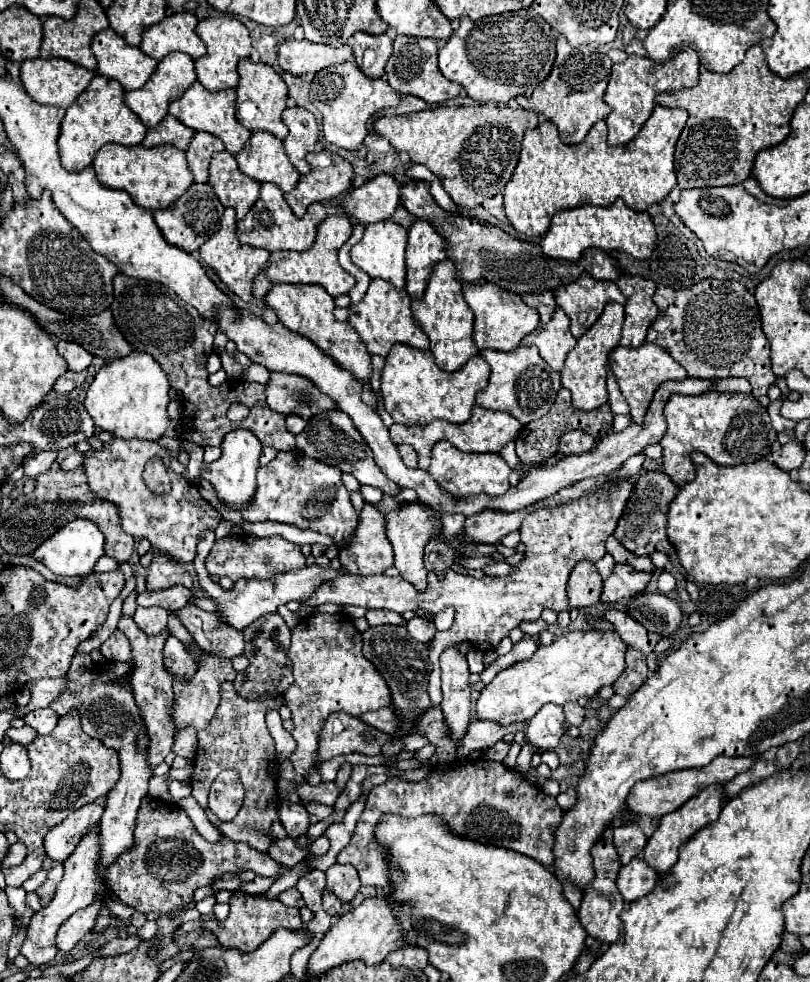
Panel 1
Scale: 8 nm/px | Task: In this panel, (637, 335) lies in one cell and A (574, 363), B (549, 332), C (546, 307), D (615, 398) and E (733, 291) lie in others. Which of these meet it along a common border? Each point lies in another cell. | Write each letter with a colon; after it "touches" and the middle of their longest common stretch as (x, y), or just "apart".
A: touches (622, 324)
B: apart
C: apart
D: apart
E: touches (655, 315)

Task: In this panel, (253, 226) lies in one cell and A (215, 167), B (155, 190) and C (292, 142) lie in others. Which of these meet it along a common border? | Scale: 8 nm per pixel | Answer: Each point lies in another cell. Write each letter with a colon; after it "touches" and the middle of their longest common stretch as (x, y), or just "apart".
A: touches (253, 205)
B: apart
C: apart

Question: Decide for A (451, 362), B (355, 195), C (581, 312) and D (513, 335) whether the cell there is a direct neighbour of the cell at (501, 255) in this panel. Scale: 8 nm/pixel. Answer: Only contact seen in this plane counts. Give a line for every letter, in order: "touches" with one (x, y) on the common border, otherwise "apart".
A: touches (455, 270)
B: touches (399, 194)
C: touches (590, 275)
D: touches (496, 285)

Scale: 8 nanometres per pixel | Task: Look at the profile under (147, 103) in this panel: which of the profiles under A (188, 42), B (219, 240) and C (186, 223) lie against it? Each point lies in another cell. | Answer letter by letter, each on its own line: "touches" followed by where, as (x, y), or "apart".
A: touches (178, 51)
B: apart
C: apart

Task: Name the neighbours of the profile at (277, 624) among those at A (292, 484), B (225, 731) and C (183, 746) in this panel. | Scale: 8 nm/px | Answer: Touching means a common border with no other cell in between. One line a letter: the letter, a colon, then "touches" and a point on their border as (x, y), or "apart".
A: apart
B: touches (252, 699)
C: apart

